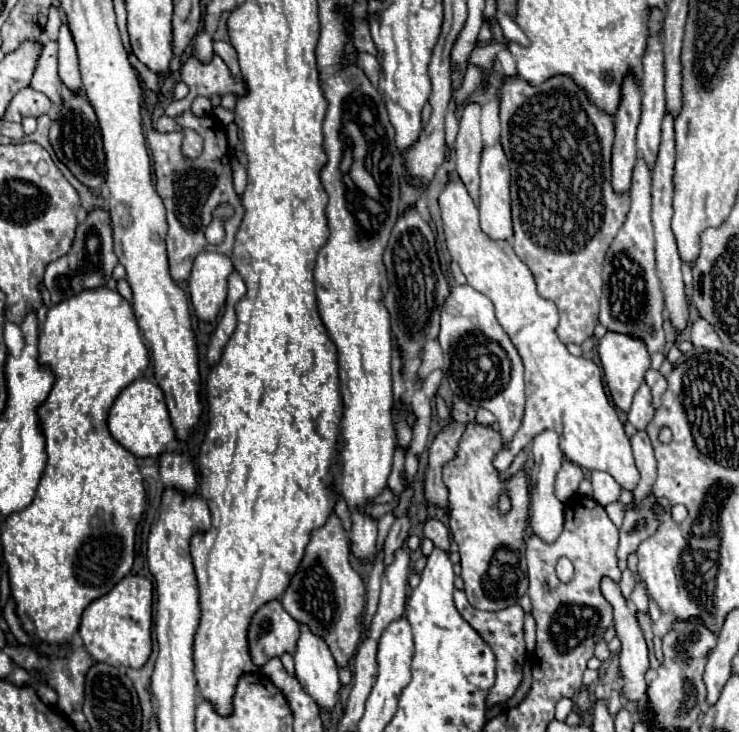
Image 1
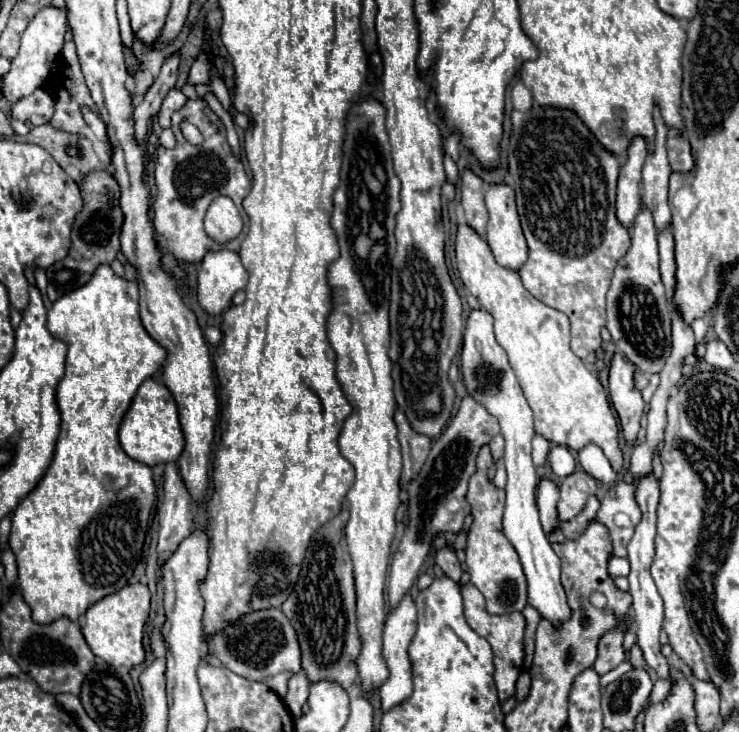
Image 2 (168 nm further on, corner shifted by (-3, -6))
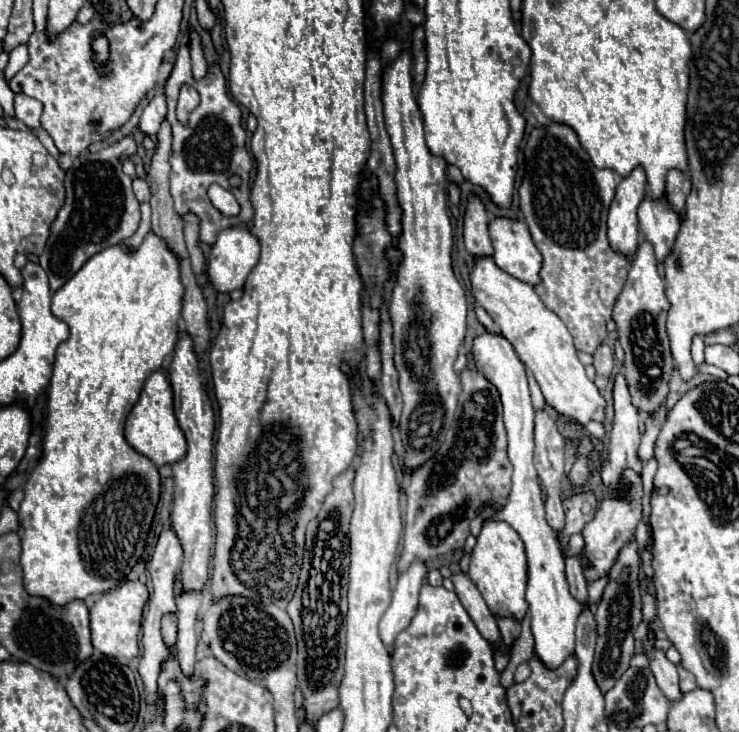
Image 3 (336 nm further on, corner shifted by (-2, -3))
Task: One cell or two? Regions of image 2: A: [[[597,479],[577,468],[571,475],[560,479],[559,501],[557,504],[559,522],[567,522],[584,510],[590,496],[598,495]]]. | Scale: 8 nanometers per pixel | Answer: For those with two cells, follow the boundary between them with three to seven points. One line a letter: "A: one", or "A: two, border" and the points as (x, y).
A: one

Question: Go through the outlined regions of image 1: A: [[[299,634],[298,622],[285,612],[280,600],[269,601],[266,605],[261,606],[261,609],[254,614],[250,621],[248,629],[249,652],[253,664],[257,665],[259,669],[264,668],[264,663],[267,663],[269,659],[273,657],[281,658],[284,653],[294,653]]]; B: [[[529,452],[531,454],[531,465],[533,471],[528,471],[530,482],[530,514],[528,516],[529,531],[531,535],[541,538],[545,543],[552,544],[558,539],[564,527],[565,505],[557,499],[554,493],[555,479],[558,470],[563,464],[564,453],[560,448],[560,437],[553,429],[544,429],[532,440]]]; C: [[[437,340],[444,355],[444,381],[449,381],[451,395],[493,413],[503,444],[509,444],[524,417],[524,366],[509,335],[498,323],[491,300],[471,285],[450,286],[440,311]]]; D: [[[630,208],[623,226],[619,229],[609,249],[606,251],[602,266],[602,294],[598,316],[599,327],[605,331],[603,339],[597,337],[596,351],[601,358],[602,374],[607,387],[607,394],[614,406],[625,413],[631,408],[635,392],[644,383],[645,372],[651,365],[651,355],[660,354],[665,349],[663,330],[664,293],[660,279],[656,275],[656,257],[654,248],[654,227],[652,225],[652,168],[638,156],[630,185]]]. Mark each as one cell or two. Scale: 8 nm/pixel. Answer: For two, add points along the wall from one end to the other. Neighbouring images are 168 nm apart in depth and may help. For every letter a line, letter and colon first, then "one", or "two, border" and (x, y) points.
A: one
B: one
C: one
D: two, border (605, 332), (626, 332), (630, 335), (638, 336), (645, 343), (646, 349), (652, 354)

